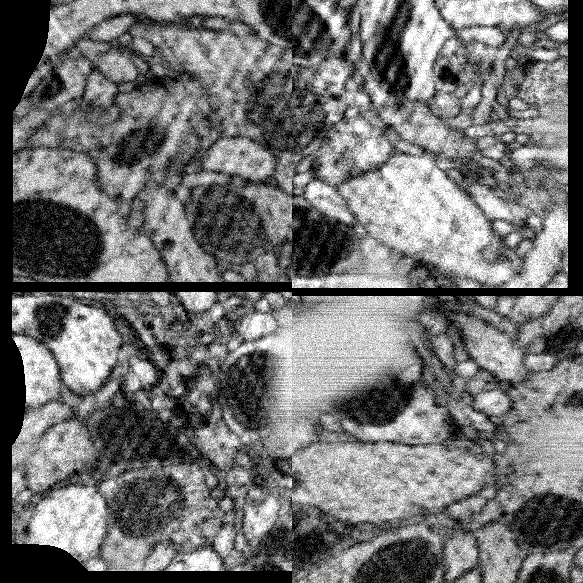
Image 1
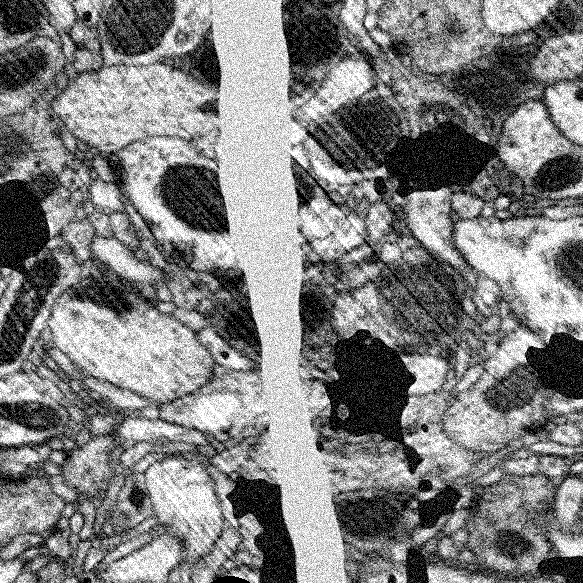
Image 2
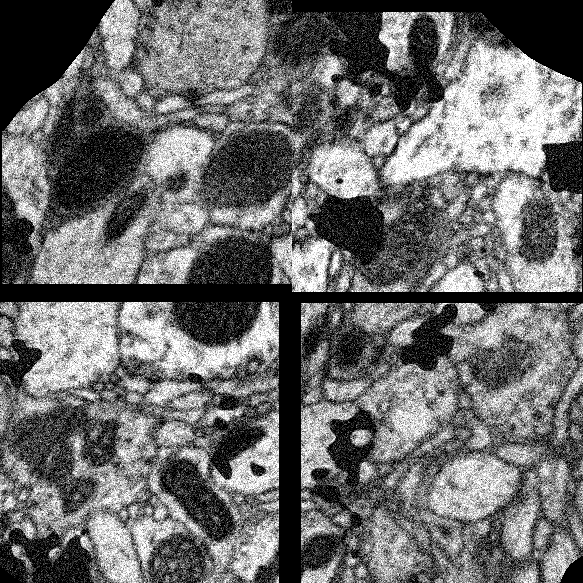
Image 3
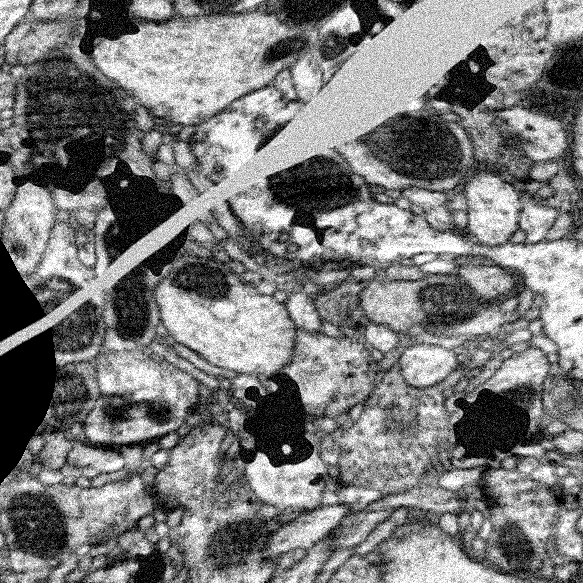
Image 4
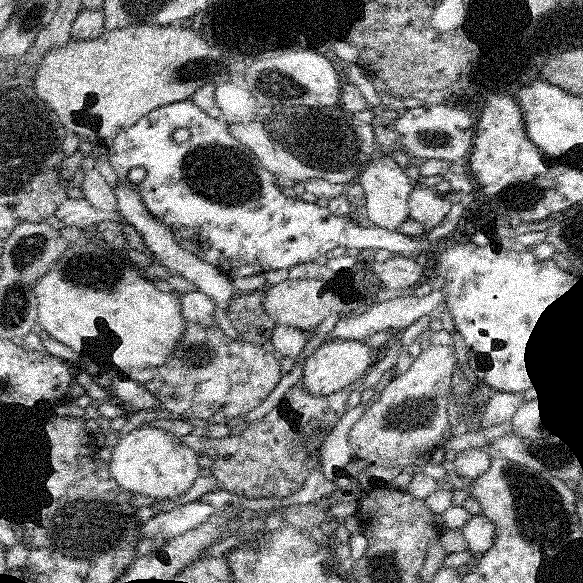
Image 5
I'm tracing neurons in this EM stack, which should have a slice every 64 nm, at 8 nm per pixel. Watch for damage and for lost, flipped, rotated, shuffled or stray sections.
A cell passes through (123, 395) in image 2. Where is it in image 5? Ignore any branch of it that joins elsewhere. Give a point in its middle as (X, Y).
(130, 392)

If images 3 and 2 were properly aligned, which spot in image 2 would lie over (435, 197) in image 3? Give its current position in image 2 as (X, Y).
(471, 291)

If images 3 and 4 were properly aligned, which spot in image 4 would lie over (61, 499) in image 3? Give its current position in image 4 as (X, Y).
(25, 153)

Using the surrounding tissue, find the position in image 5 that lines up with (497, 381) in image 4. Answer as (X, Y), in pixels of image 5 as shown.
(410, 380)

